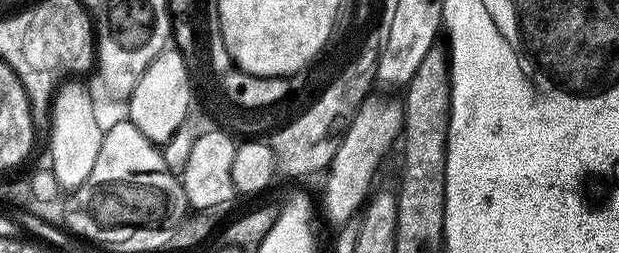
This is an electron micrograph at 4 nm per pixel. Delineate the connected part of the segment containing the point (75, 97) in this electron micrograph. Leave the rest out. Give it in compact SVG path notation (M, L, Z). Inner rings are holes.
M66 81L53 95L52 130L47 134L49 158L53 161L53 178L65 192L78 190L83 180L91 176L91 168L95 168L95 156L99 156L101 142L105 139L105 131L99 128L95 111L91 109L89 91L77 82L80 81Z

